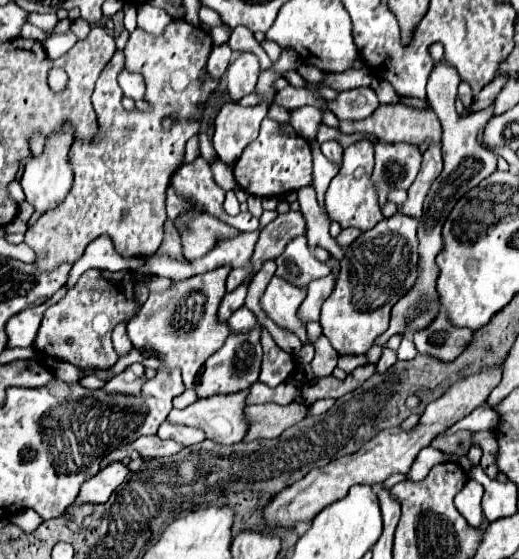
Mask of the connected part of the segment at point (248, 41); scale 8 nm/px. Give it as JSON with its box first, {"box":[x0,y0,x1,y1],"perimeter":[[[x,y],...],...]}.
{"box":[226,25,273,70],"perimeter":[[[239,25],[233,29],[226,43],[233,51],[252,52],[260,62],[260,70],[266,70],[273,64],[264,49],[256,42],[254,34],[245,26]]]}

